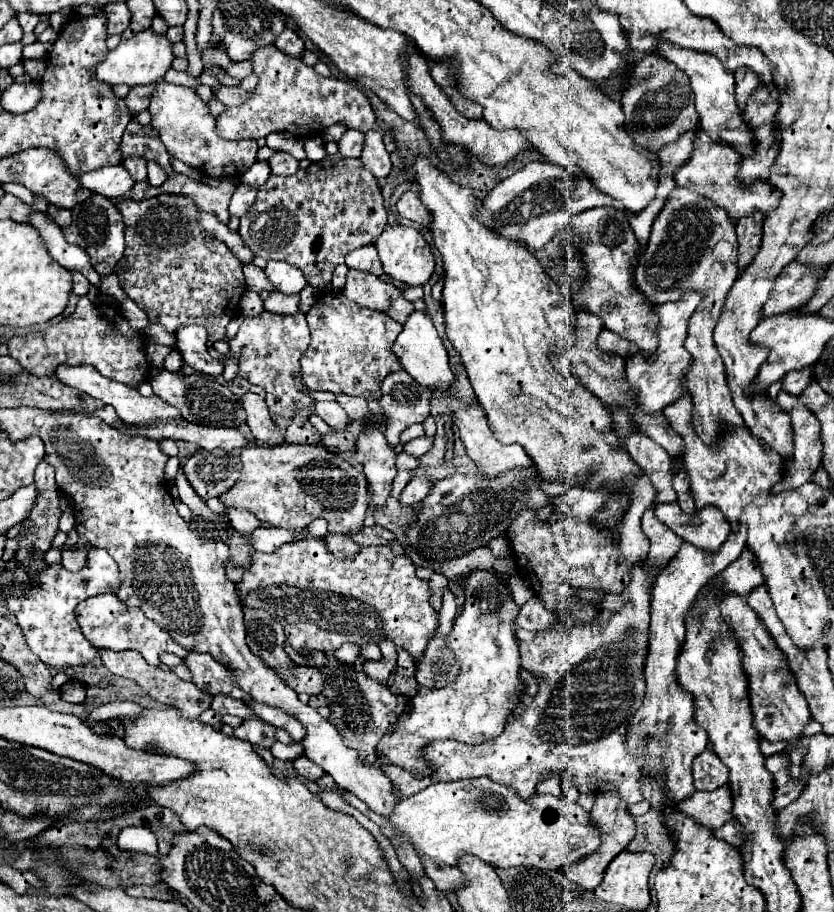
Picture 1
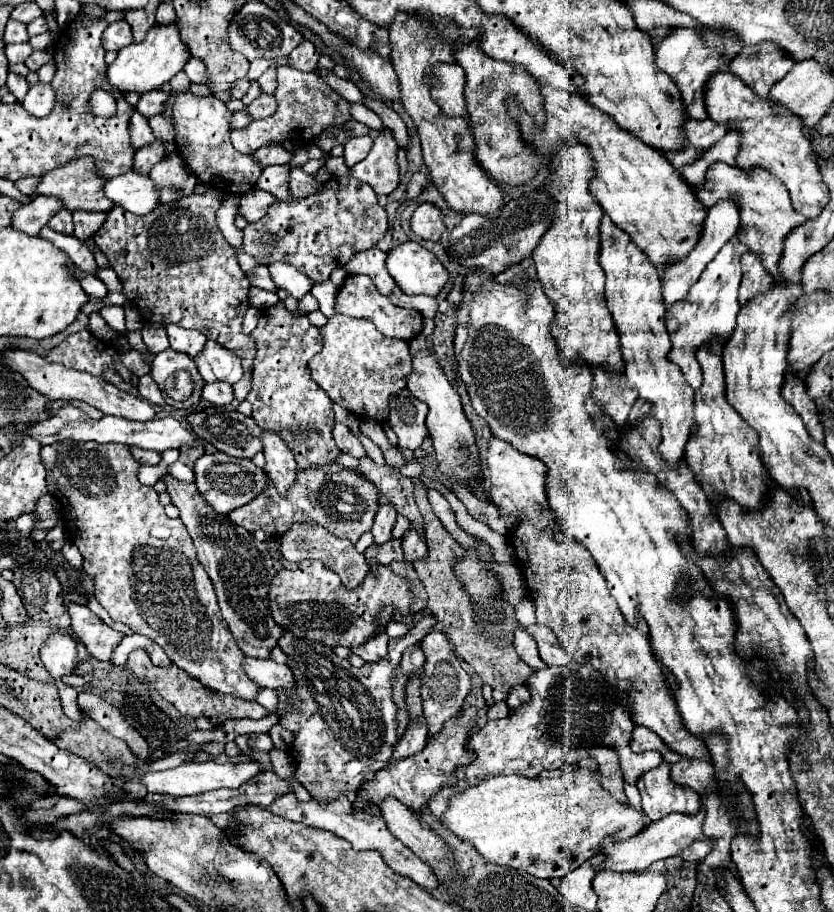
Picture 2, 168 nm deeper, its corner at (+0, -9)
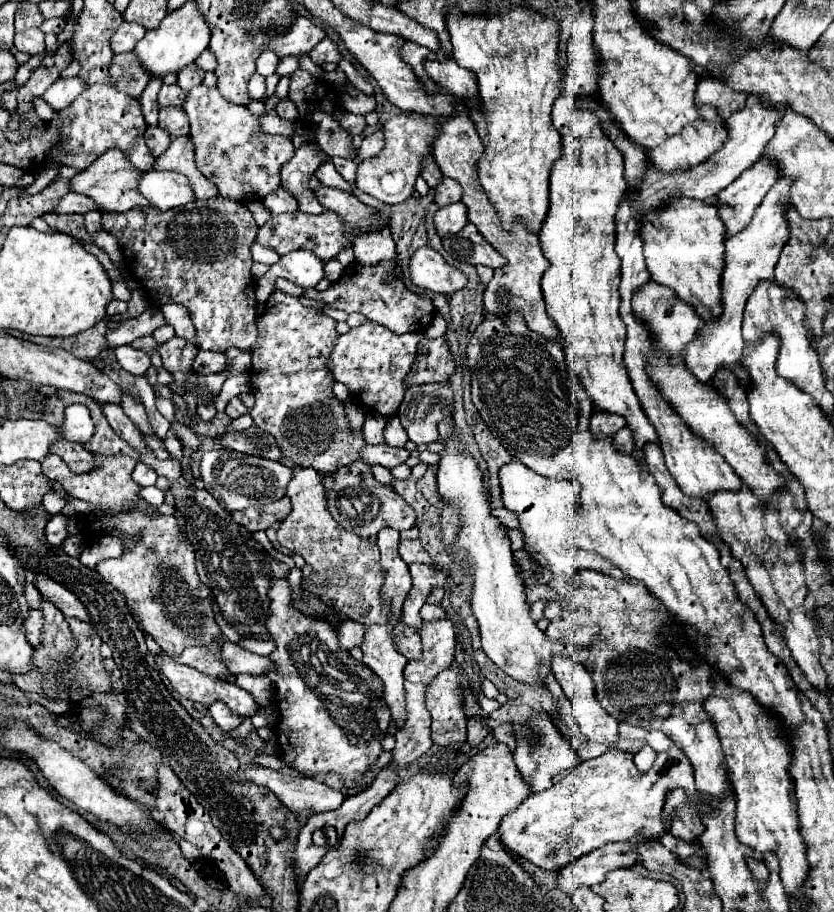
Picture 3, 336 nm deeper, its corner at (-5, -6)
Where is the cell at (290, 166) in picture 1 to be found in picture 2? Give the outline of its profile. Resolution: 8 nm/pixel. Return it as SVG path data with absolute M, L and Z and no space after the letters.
M291 167L291 171L289 171L289 191L291 191L293 197L307 197L317 187L319 187L319 183L315 181L315 177L307 175L301 167Z

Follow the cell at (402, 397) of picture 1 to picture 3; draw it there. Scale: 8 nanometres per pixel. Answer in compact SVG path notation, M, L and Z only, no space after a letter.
M448 384L410 386L398 408L398 418L408 432L408 438L416 444L440 440L438 424L452 420L448 402L454 402L454 394Z

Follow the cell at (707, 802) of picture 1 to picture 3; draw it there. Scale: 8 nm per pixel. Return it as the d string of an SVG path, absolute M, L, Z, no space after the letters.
M634 838L628 842L612 842L602 848L590 850L588 854L576 858L570 862L570 866L564 866L558 874L558 886L568 896L574 894L578 886L594 886L604 882L606 874L618 868L630 868L636 864L634 848L640 842L650 842L652 838Z

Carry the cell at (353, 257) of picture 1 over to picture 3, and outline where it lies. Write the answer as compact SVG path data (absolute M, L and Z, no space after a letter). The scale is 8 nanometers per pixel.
M388 230L360 234L352 242L352 248L354 248L356 260L360 264L376 264L382 260L394 260L396 258L396 246L394 246L394 240L392 240Z

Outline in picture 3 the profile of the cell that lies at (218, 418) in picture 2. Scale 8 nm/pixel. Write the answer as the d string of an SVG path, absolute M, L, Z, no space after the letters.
M250 426L242 434L224 434L222 446L236 450L236 452L244 452L244 454L282 462L282 452L278 450L276 440L270 434L258 430L258 426Z

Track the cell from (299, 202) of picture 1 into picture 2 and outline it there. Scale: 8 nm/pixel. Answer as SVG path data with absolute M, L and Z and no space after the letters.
M341 175L329 179L327 183L321 183L319 189L305 199L291 197L289 201L275 201L269 207L269 213L261 217L261 221L249 223L243 229L243 249L263 265L285 261L301 269L311 281L323 283L329 279L329 275L335 269L343 267L355 253L375 247L383 239L385 231L389 229L389 225L385 227L385 223L387 223L387 215L385 209L377 203L377 193L373 193L369 185L357 181L353 175Z

